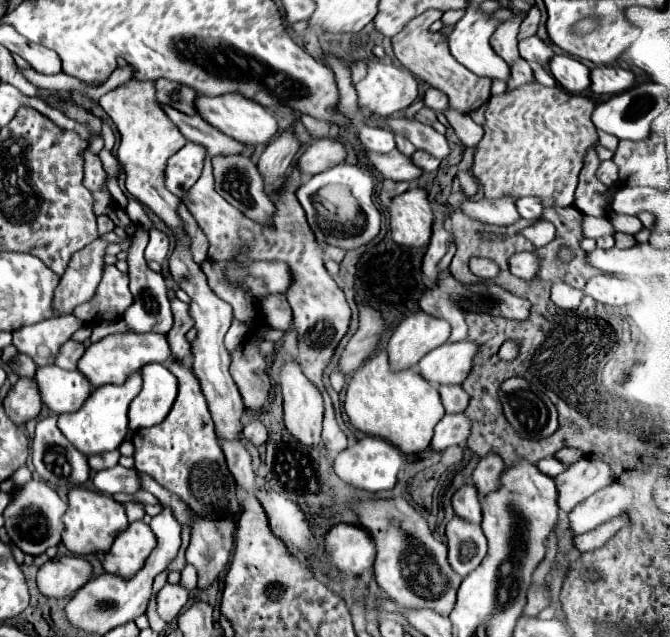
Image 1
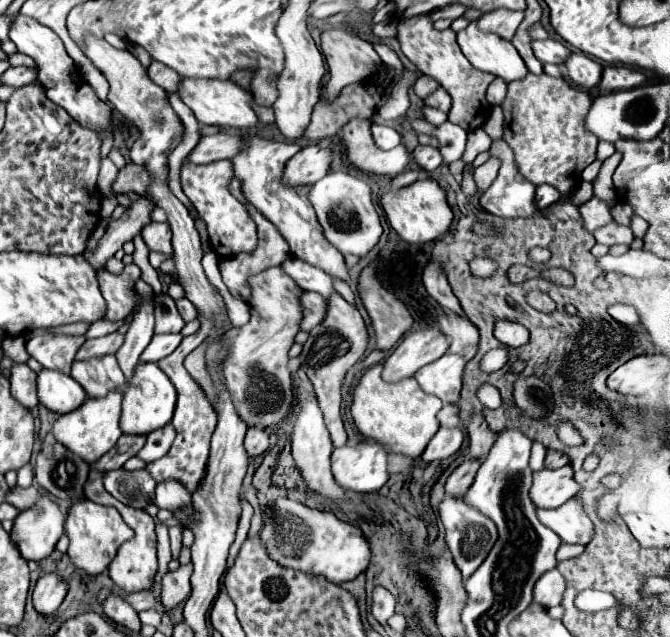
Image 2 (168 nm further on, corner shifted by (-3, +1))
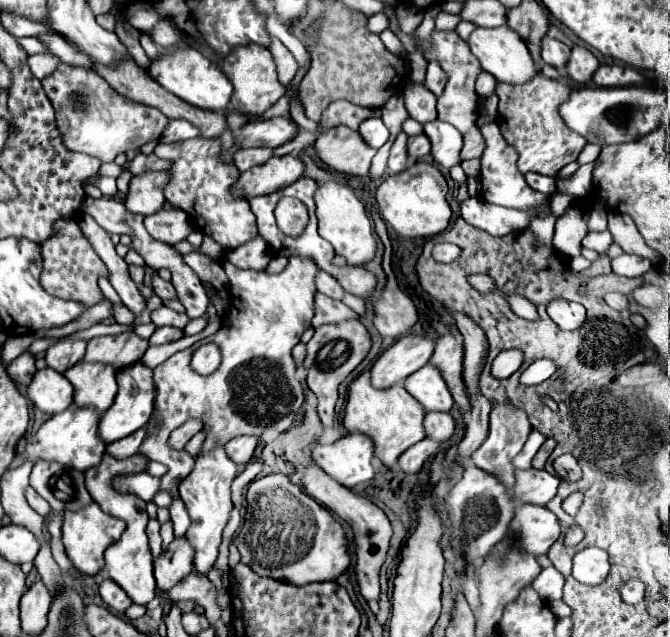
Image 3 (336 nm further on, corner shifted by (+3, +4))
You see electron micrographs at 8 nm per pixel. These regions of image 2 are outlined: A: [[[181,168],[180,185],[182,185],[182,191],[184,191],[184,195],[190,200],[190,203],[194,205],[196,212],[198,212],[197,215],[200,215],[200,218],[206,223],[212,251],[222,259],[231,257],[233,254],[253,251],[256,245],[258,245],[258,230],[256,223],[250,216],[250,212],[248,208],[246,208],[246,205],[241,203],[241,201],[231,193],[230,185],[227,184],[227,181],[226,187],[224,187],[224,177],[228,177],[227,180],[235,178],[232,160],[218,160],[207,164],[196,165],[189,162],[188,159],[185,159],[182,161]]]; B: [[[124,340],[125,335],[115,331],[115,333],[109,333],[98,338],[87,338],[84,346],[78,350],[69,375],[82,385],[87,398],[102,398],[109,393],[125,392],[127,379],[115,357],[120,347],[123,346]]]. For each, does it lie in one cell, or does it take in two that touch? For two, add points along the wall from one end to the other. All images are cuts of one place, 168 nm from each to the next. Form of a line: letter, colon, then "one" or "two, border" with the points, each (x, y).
A: one
B: two, border (114, 355), (105, 354), (102, 357), (75, 360)

